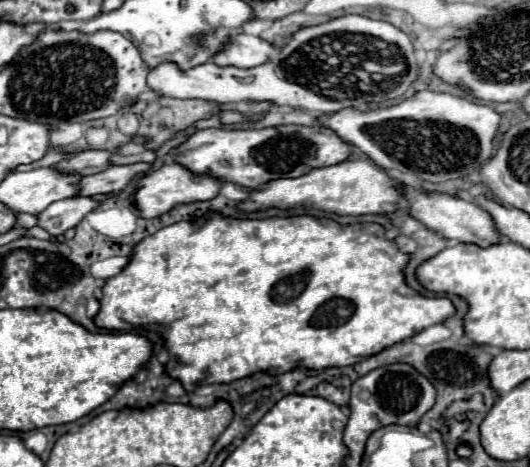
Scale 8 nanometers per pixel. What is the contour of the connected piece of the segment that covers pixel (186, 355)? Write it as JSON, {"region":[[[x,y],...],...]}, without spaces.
{"region":[[[207,214],[207,218],[199,218],[195,222],[177,222],[167,228],[161,228],[153,236],[147,236],[141,240],[133,254],[129,256],[129,264],[113,278],[105,280],[105,286],[101,290],[99,298],[99,312],[95,314],[93,322],[111,332],[127,332],[137,328],[163,328],[167,336],[171,336],[171,342],[165,342],[165,350],[169,352],[169,358],[181,364],[165,364],[167,376],[173,380],[179,380],[187,392],[193,392],[197,386],[207,384],[211,380],[225,380],[229,370],[229,382],[253,376],[257,372],[265,372],[271,376],[279,376],[285,372],[291,372],[295,368],[307,368],[307,370],[323,370],[331,366],[351,366],[357,364],[363,358],[369,358],[373,354],[379,354],[381,350],[407,340],[415,336],[417,332],[441,324],[445,318],[449,318],[455,308],[449,298],[427,298],[411,290],[403,282],[401,270],[405,268],[409,256],[399,252],[393,240],[383,238],[383,226],[379,224],[349,224],[341,226],[335,220],[327,218],[313,218],[313,216],[273,216],[263,220],[247,220],[247,218],[227,218],[221,214]]]}

